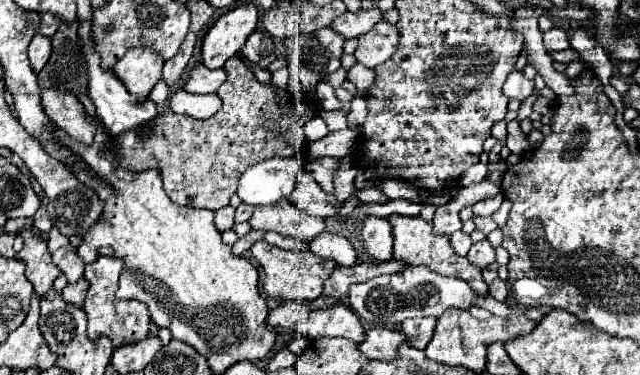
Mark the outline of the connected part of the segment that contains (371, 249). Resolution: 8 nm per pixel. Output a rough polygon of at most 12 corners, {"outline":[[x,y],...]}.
{"outline":[[367,217],[363,247],[377,261],[393,259],[391,225]]}

